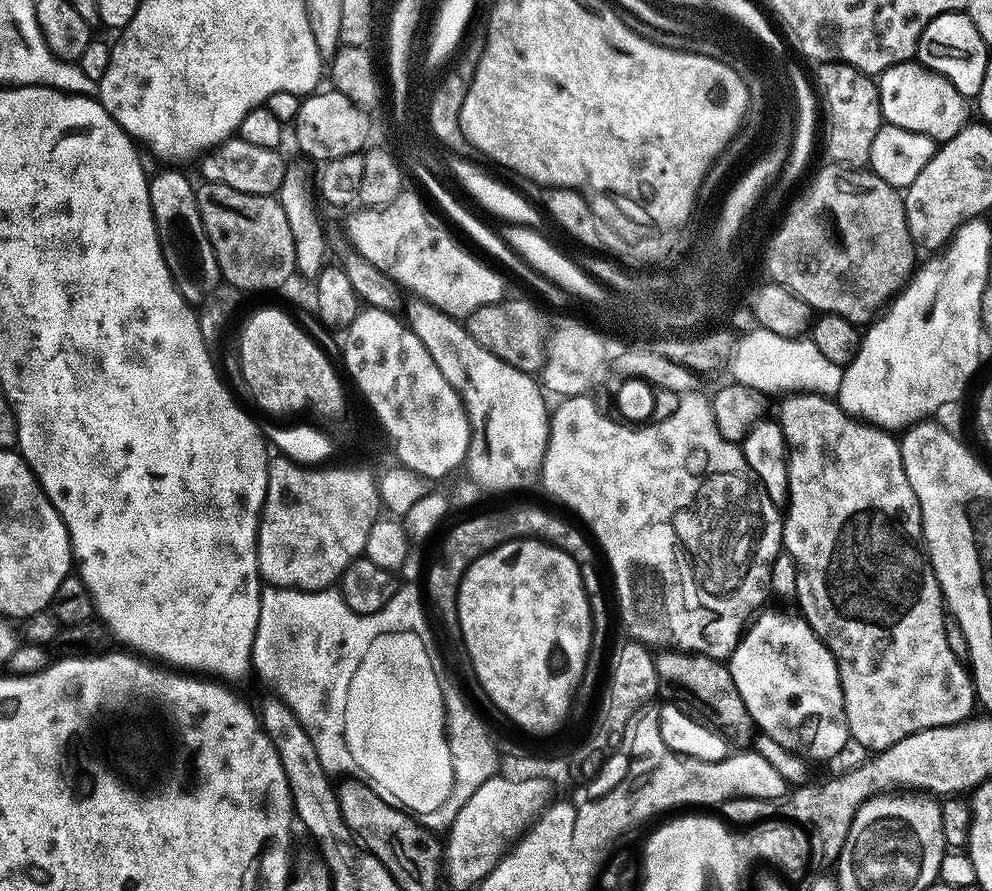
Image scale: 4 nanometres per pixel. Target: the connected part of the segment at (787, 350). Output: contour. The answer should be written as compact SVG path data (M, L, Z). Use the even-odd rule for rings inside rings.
M753 327L744 338L737 341L732 355L730 369L734 372L733 379L740 384L746 384L760 391L782 390L784 394L789 392L801 392L804 394L824 395L831 397L840 391L843 369L828 360L820 353L818 346L810 338L788 338L778 335L764 327Z

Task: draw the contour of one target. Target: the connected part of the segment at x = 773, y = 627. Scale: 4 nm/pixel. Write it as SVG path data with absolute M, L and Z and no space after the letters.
M769 610L761 611L759 615L751 621L744 635L741 636L738 646L734 649L730 659L727 661L730 674L734 678L734 686L738 686L738 694L742 694L742 702L746 702L746 710L750 714L753 725L755 725L763 735L774 738L774 742L778 742L778 746L782 746L787 752L793 753L805 761L813 762L812 760L828 759L831 761L838 756L840 749L842 749L842 746L845 745L846 740L849 738L846 710L844 709L840 680L837 678L836 663L826 645L820 641L818 634L814 634L814 630L804 619L797 618L795 615L793 615L794 617L783 616L780 612L768 611Z

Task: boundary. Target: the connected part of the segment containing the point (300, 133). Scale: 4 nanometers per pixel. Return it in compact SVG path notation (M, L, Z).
M338 90L319 92L307 95L300 103L294 121L299 146L318 159L332 159L361 151L369 143L366 132L372 128L367 114L360 108L362 106Z

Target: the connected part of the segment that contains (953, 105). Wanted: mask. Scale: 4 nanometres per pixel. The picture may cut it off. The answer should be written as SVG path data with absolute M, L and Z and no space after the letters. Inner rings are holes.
M919 62L895 64L879 73L880 114L887 123L921 132L937 142L954 138L969 123L970 104L963 92L938 72Z

